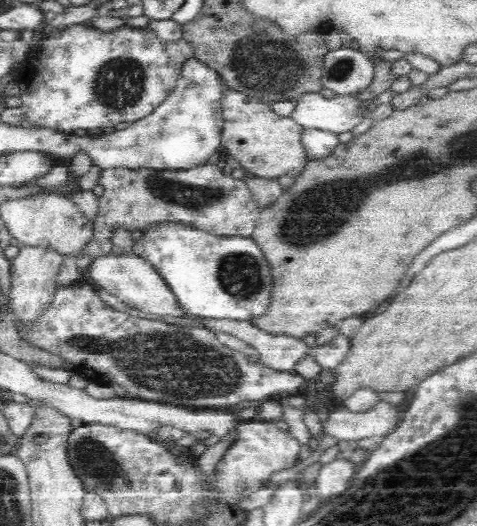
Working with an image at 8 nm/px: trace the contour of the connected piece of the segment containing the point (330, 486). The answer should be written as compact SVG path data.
M336 458L330 463L323 463L312 488L319 495L322 503L323 499L337 497L350 487L353 475L356 473L354 468L355 466L347 458Z

